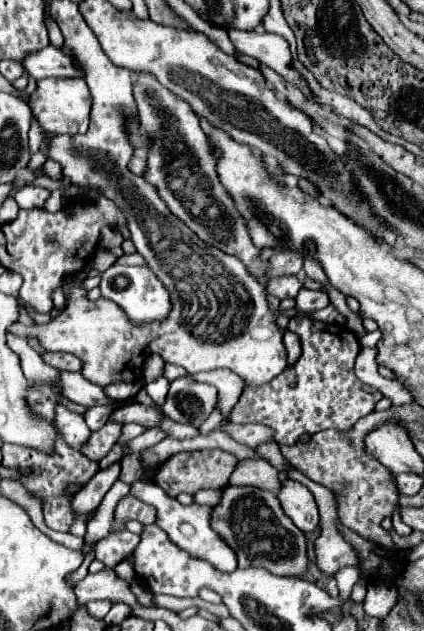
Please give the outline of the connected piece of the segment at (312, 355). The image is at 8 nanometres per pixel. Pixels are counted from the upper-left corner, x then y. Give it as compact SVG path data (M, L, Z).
M291 318L289 328L297 328L297 336L301 338L301 356L293 366L287 366L279 378L263 384L263 386L245 386L239 402L235 404L233 412L230 413L230 421L236 424L265 424L275 430L275 442L277 444L295 444L301 434L315 434L327 428L335 430L351 430L353 424L373 412L375 404L383 398L379 390L373 386L367 386L355 378L353 364L355 356L359 354L359 338L339 324L327 324L319 320L309 318Z

